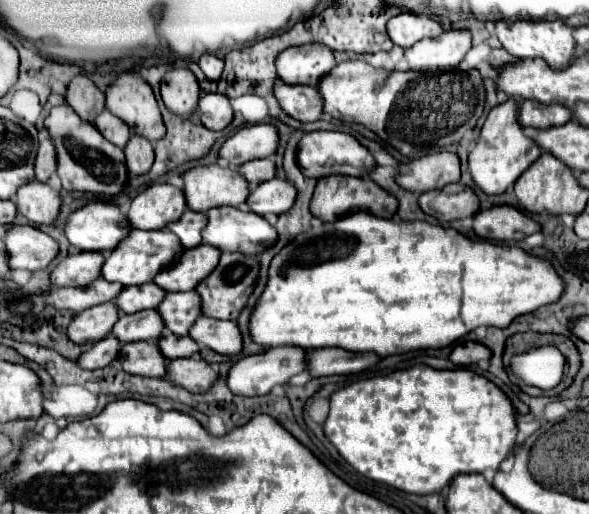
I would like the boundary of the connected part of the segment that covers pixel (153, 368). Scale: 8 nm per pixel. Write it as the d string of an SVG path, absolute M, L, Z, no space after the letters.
M156 342L124 344L120 352L120 360L122 360L122 368L128 374L162 378L168 372L168 360L162 354L162 350L158 350Z

